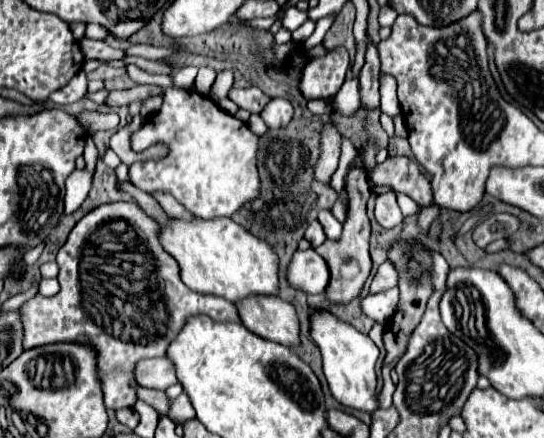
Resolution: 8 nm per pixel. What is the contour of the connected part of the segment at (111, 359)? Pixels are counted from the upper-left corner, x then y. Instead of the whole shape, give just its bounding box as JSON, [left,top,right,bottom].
[21,202,241,410]

